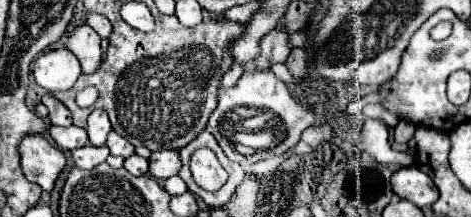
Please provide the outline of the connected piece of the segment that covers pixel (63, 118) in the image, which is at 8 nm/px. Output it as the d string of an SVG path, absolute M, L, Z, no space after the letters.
M44 95L42 103L48 107L48 121L52 125L60 125L60 127L70 127L72 125L72 117L70 111L52 95Z

